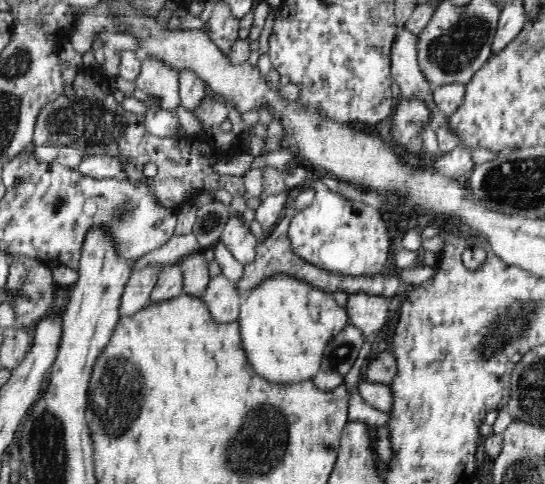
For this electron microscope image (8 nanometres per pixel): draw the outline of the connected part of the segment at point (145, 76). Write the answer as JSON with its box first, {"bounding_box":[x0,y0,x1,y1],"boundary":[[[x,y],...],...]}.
{"bounding_box":[134,59,182,110],"boundary":[[[141,59],[141,72],[134,81],[136,88],[159,98],[159,108],[177,110],[182,104],[179,96],[179,75],[158,59]]]}

